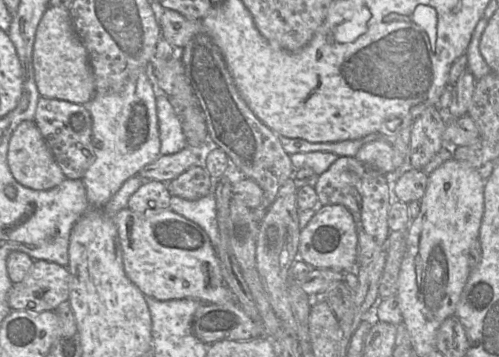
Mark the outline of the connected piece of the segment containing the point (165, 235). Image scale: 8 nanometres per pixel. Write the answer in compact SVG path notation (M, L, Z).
M126 207L113 219L125 273L144 296L159 301L194 299L219 305L235 300L224 281L215 248L196 223L171 209L159 213L136 213Z

